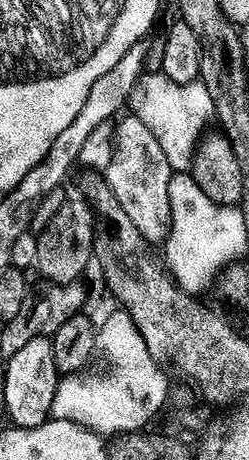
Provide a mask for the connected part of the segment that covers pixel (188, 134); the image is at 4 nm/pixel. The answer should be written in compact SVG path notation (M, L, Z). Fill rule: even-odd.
M144 73L139 76L131 90L129 111L141 120L149 133L153 133L166 166L172 172L179 171L175 173L190 172L196 148L201 142L199 134L206 129L207 122L212 122L215 114L209 89L205 89L205 85L198 81L174 83L161 73Z

